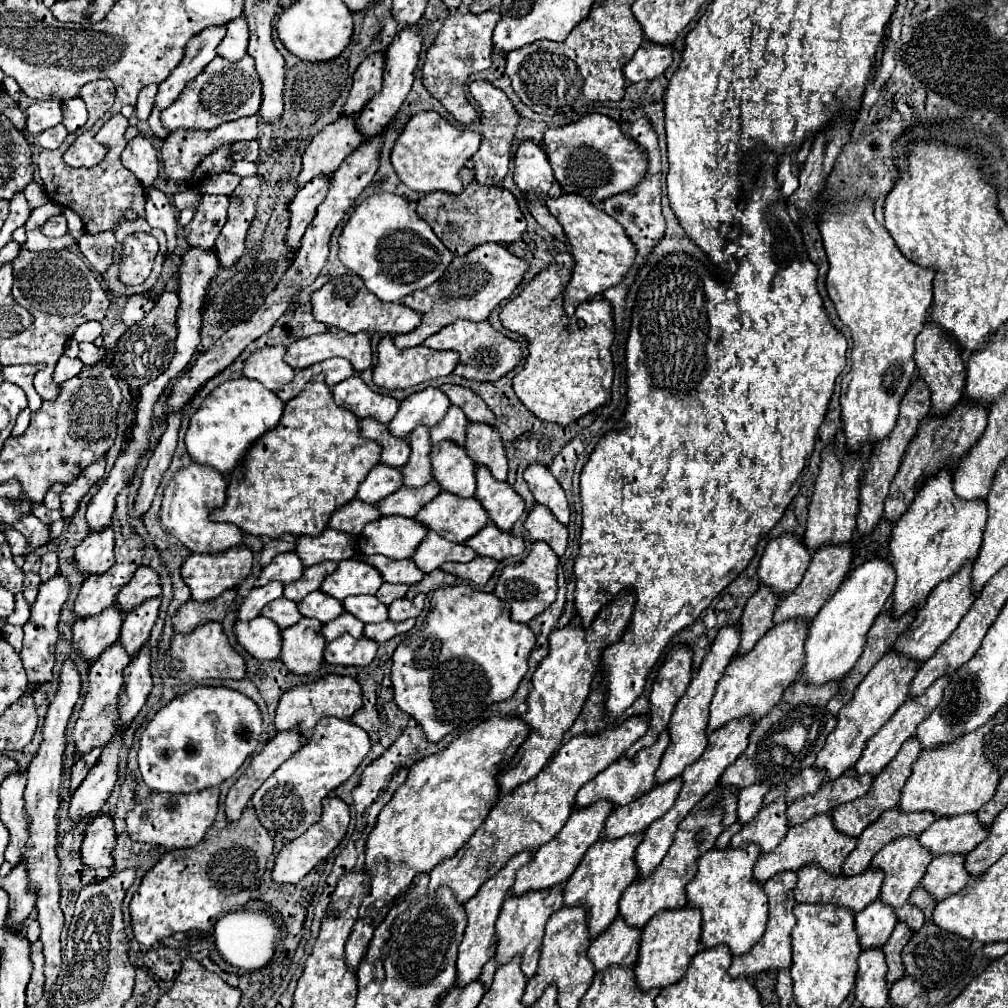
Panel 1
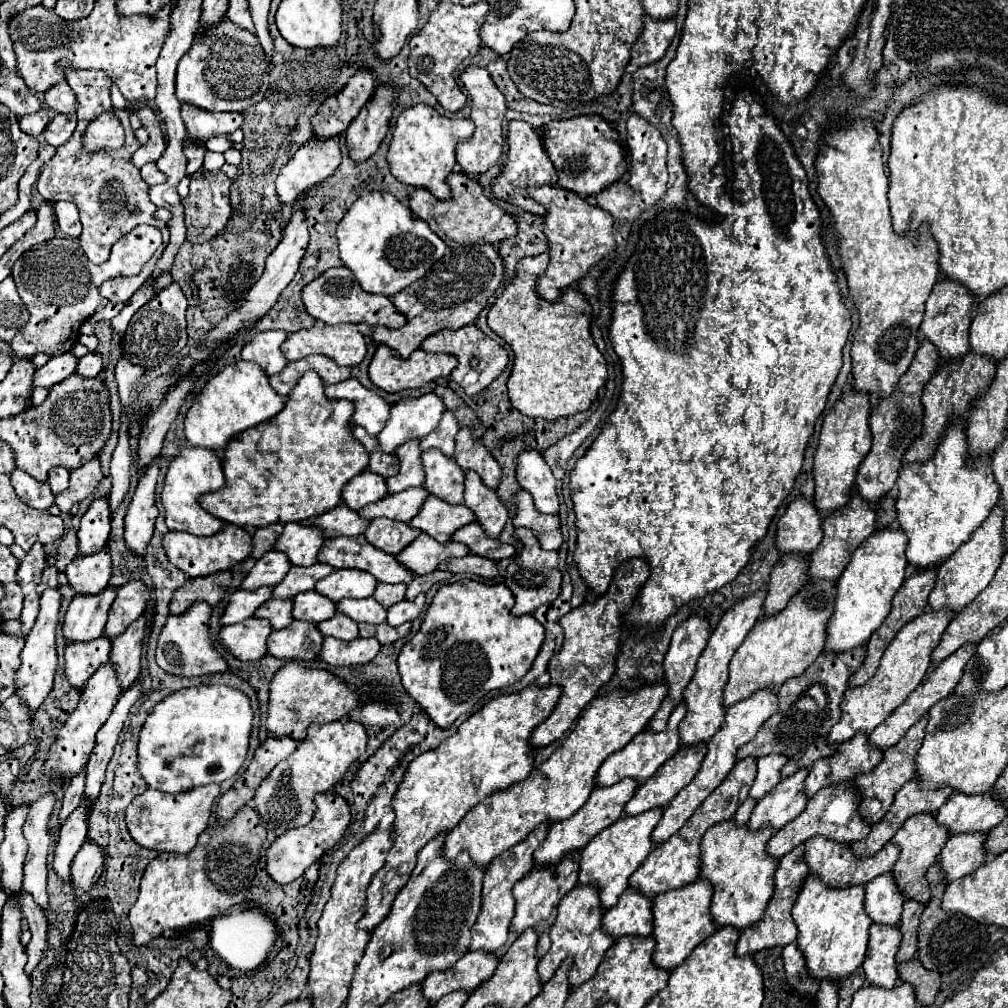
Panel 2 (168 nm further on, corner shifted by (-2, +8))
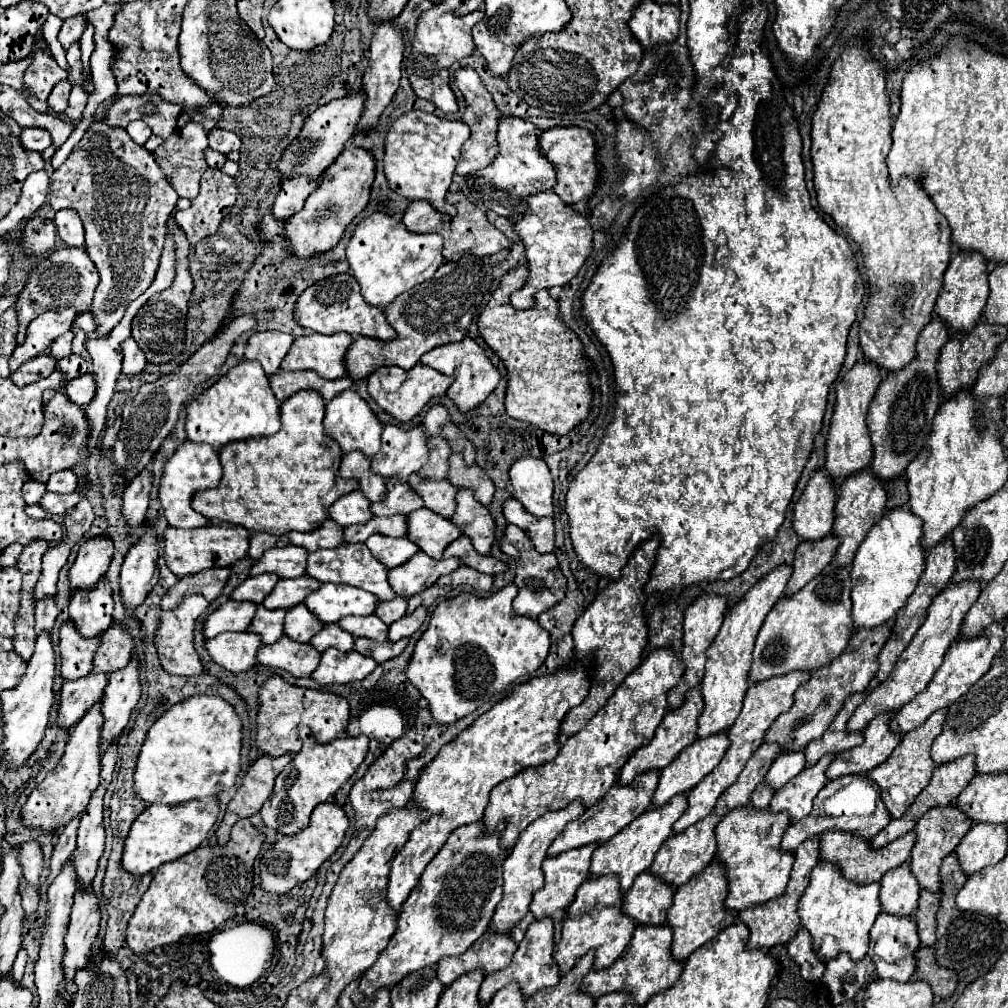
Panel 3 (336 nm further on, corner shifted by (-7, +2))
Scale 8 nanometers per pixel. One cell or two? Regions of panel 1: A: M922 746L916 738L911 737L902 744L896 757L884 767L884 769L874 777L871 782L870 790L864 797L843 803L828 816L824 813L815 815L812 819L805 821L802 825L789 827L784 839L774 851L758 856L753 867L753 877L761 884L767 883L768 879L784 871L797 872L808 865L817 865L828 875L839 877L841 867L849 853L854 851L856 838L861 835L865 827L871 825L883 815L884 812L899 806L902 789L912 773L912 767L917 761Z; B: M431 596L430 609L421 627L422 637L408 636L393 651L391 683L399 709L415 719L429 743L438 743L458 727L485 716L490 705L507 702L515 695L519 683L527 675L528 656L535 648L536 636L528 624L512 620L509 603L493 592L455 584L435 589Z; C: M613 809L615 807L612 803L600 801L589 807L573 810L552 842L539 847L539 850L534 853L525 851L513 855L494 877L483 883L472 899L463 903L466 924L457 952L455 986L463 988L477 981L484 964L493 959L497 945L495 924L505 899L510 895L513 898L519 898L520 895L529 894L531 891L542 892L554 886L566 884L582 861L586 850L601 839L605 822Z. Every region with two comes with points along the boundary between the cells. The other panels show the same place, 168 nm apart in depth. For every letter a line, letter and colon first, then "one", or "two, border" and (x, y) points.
A: two, border (831, 816), (833, 826), (839, 832), (855, 838)
B: one
C: two, border (533, 853), (529, 861), (515, 873), (514, 882), (508, 891), (510, 894)

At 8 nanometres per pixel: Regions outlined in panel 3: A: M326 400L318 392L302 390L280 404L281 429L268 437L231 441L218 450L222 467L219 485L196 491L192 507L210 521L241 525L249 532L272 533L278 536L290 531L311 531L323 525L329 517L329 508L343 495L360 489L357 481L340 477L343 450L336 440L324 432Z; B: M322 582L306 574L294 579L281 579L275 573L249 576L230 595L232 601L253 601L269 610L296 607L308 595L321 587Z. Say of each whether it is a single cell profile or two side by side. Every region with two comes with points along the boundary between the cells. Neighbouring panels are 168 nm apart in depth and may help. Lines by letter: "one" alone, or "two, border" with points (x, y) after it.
A: one
B: two, border (279, 578), (274, 587), (262, 600), (262, 603)

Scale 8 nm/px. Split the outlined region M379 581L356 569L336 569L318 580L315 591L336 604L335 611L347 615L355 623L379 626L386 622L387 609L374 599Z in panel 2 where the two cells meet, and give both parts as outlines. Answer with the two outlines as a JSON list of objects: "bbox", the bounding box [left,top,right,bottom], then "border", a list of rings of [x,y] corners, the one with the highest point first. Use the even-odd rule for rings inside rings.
[{"bbox":[315,569,379,601],"border":[[[336,569],[322,580],[318,580],[315,591],[333,601],[366,599],[372,597],[379,581],[372,575],[356,569]]]},{"bbox":[335,596,387,626],"border":[[[374,596],[366,599],[344,598],[336,604],[335,611],[347,615],[355,623],[371,623],[379,626],[386,622],[387,609],[374,599]]]}]

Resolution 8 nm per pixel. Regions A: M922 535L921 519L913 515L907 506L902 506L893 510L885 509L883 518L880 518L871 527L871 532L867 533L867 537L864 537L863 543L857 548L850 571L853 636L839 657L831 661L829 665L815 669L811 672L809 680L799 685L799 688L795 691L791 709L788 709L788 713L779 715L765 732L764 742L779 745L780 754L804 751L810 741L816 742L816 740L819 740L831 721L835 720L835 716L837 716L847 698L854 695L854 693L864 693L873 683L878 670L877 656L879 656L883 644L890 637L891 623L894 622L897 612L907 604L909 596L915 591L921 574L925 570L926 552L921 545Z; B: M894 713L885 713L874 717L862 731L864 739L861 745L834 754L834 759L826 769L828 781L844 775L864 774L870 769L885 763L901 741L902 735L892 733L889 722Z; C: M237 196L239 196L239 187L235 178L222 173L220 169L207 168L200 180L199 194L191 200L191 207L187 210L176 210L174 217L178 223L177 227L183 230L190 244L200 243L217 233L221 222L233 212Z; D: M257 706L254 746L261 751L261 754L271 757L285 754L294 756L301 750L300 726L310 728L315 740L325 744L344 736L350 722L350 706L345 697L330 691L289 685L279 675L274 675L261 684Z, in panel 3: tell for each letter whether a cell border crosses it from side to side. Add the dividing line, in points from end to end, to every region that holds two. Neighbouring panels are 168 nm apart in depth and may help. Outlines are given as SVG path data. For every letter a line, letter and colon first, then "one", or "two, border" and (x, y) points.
A: two, border (890, 624), (881, 624), (875, 628), (862, 628), (853, 635)
B: one
C: one
D: one

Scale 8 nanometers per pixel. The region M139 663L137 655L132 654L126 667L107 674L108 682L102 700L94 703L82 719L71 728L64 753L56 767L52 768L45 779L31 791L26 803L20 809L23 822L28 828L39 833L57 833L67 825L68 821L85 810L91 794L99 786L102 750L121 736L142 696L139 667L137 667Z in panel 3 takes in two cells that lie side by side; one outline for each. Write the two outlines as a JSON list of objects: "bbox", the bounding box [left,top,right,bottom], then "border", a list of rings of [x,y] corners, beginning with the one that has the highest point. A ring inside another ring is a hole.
[{"bbox":[100,654,142,749],"border":[[[132,654],[126,667],[107,674],[108,682],[101,708],[104,718],[100,730],[102,749],[107,748],[112,741],[118,740],[140,701],[142,688],[137,667],[139,663],[137,655]]]},{"bbox":[21,700,104,833],"border":[[[102,700],[93,704],[90,709],[87,710],[82,719],[80,719],[73,728],[70,730],[67,744],[65,745],[64,753],[57,762],[55,768],[52,768],[45,776],[45,779],[31,791],[26,803],[23,804],[21,810],[21,817],[23,822],[28,828],[32,828],[39,833],[42,832],[59,832],[67,825],[68,821],[71,821],[77,814],[82,814],[85,807],[89,804],[91,794],[94,793],[95,788],[99,786],[100,774],[101,774],[101,755],[102,755],[102,740],[100,736],[100,730],[104,722],[103,713],[101,712]]]}]

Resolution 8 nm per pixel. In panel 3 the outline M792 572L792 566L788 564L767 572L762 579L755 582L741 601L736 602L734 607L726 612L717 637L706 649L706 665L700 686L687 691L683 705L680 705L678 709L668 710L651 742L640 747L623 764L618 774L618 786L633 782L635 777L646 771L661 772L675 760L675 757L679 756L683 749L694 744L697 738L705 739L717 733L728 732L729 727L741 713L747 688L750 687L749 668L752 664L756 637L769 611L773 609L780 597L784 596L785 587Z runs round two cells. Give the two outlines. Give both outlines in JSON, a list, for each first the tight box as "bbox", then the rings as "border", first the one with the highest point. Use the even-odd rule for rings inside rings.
[{"bbox":[697,564,792,739],"border":[[[788,564],[767,572],[762,579],[755,582],[741,601],[736,602],[734,607],[726,612],[717,637],[706,649],[706,665],[700,681],[700,693],[704,706],[697,721],[698,739],[728,732],[729,727],[739,717],[747,688],[750,687],[749,668],[752,664],[756,637],[769,611],[773,609],[780,597],[784,596],[785,587],[792,572],[792,566]]]},{"bbox":[618,686,703,786],"border":[[[700,686],[689,689],[685,695],[683,705],[680,705],[675,711],[668,710],[668,713],[663,717],[661,724],[658,725],[653,739],[648,745],[640,747],[638,751],[635,751],[631,758],[623,764],[621,772],[618,774],[618,786],[627,785],[633,782],[635,777],[646,773],[646,771],[661,772],[667,765],[671,764],[671,761],[675,760],[675,757],[679,756],[679,753],[683,749],[686,749],[688,745],[694,744],[694,741],[698,738],[697,721],[701,711],[703,710],[703,697],[700,693]]]}]

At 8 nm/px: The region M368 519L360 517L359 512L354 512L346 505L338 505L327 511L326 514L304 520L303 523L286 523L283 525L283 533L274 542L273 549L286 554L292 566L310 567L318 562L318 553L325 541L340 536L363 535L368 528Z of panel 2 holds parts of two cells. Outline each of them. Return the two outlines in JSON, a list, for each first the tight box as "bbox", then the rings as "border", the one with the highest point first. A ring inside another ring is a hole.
[{"bbox":[302,504,368,540],"border":[[[341,504],[327,511],[326,514],[304,520],[302,524],[316,527],[325,539],[330,540],[340,536],[363,535],[368,523],[368,519],[360,517],[359,512],[354,512]]]},{"bbox":[273,523,325,567],"border":[[[286,523],[283,533],[274,542],[273,549],[286,554],[292,566],[310,567],[318,562],[318,553],[325,543],[324,535],[313,526]]]}]

